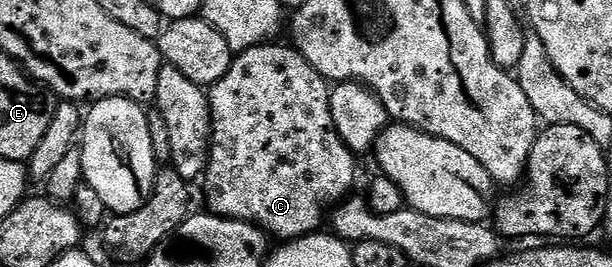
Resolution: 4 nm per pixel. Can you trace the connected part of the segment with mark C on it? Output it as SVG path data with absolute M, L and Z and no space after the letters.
M267 41L257 47L249 47L246 51L239 51L234 56L228 73L220 81L216 81L213 87L209 88L211 109L211 135L210 152L204 174L206 181L206 203L209 214L219 215L221 219L239 219L242 223L252 223L262 228L267 236L278 238L278 241L289 241L291 239L302 239L306 235L313 235L319 230L322 218L327 218L328 212L337 207L343 199L351 194L354 187L354 178L358 175L358 163L355 152L344 145L344 141L336 133L332 121L330 109L330 88L331 84L304 57L299 53L297 47L287 45L281 47L278 41Z

